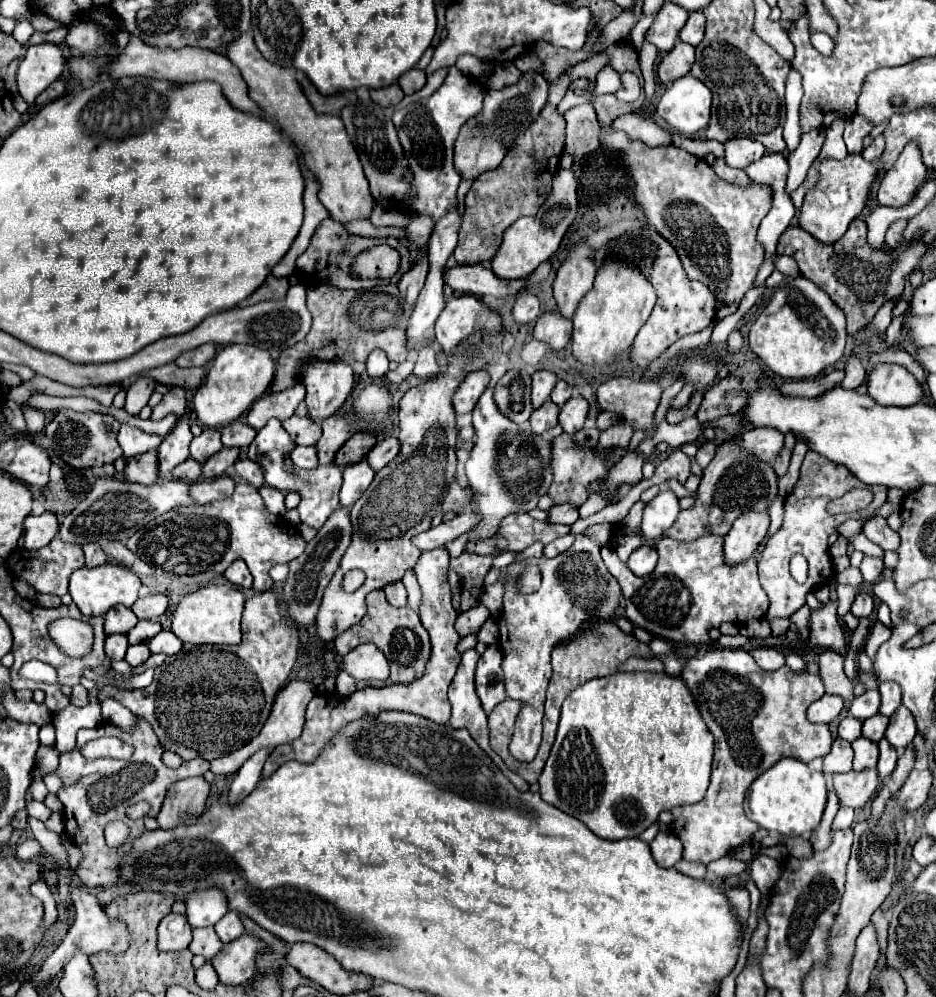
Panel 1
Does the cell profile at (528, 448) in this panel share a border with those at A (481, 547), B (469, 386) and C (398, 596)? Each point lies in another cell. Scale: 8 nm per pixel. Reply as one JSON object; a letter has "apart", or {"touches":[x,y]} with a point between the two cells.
{"A":{"touches":[480,540]},"B":{"touches":[479,399]},"C":"apart"}

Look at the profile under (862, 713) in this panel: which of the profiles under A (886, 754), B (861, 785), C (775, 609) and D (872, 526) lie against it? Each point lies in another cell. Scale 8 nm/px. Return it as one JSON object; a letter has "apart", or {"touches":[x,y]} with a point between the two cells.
{"A":"apart","B":"apart","C":"apart","D":"apart"}

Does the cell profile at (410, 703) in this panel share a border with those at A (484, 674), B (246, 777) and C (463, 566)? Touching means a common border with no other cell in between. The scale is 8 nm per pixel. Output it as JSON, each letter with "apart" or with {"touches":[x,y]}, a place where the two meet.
{"A":"apart","B":{"touches":[265,763]},"C":{"touches":[450,587]}}

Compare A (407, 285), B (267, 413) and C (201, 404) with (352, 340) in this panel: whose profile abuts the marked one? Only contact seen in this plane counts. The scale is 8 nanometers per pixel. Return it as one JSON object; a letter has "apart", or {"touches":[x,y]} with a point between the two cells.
{"A":{"touches":[402,297]},"B":{"touches":[287,389]},"C":{"touches":[274,375]}}

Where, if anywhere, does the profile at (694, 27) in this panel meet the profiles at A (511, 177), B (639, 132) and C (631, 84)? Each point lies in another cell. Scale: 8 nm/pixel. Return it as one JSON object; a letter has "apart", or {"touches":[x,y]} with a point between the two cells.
{"A":"apart","B":"apart","C":"apart"}

